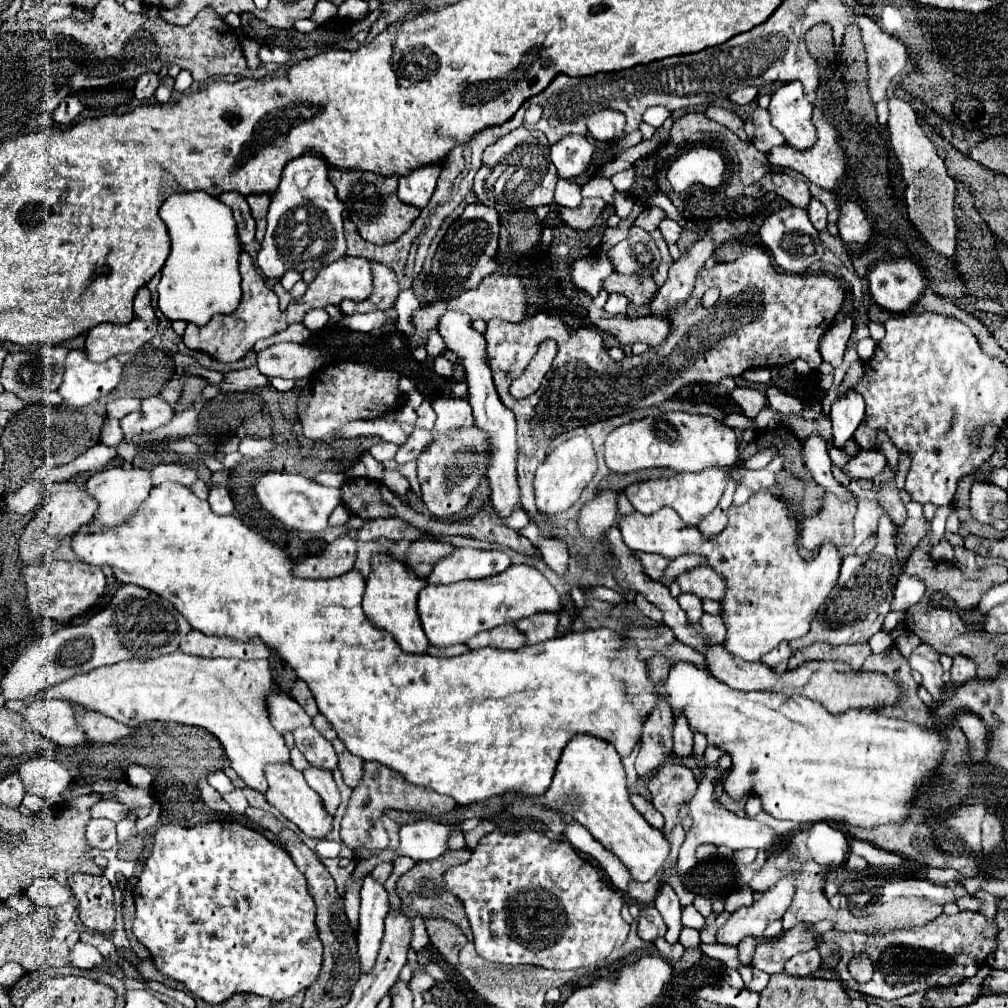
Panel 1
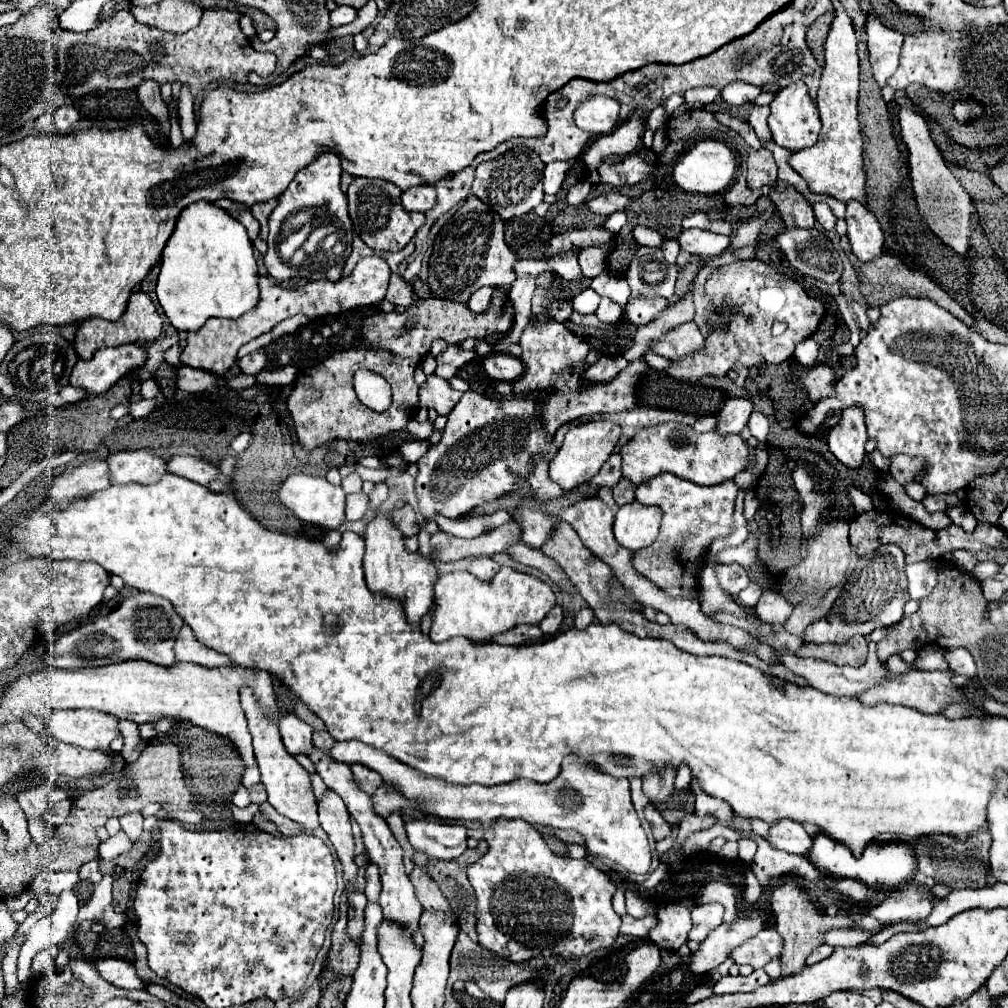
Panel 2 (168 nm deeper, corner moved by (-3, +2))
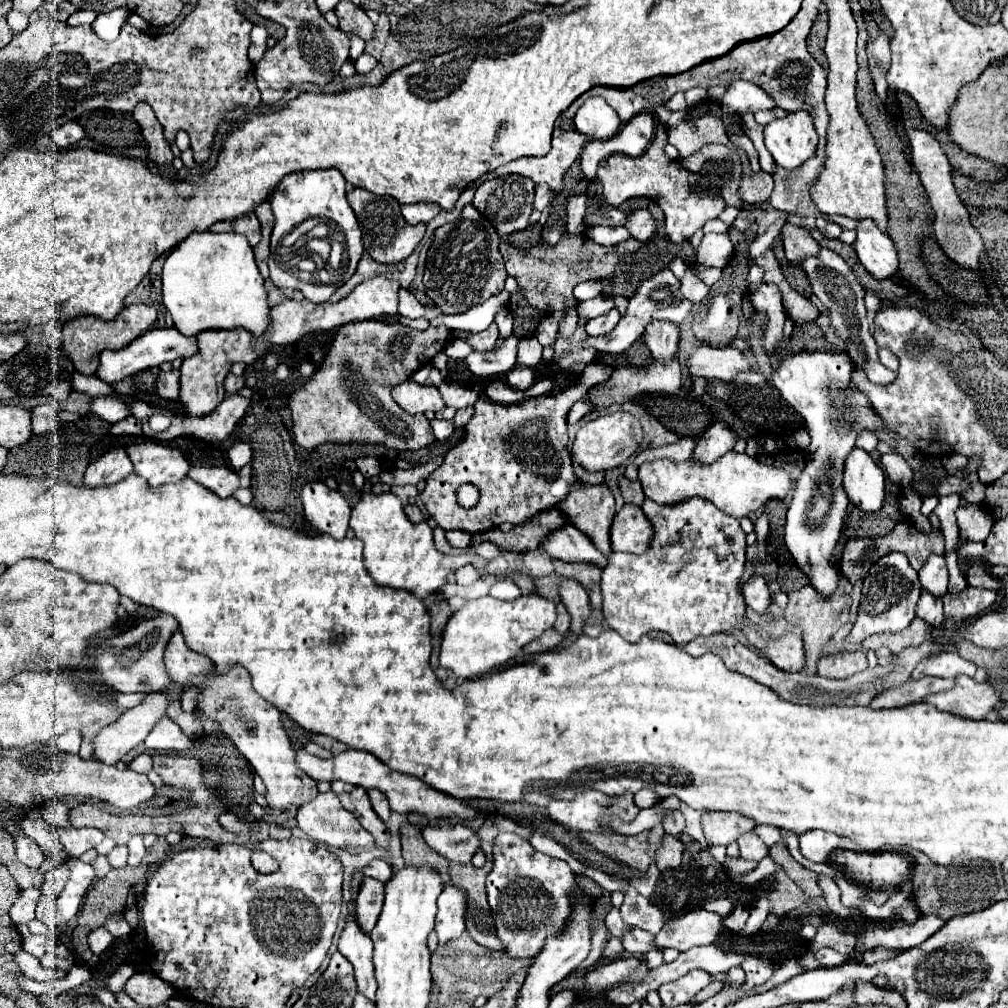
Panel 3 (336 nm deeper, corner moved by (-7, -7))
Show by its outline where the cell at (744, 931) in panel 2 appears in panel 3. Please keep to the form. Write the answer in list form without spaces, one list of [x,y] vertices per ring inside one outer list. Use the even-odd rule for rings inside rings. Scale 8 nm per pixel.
[[[693,969],[687,975],[683,975],[677,981],[665,983],[659,987],[659,997],[665,1007],[675,1007],[689,1003],[701,989],[705,989],[711,983],[711,975],[703,969]]]

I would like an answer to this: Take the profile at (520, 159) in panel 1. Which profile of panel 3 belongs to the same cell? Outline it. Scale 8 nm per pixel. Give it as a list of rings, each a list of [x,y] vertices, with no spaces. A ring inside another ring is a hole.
[[[503,175],[497,179],[483,181],[473,197],[473,205],[487,215],[487,219],[495,225],[499,235],[521,231],[529,225],[529,215],[533,211],[533,197],[535,197],[535,183],[523,175]]]

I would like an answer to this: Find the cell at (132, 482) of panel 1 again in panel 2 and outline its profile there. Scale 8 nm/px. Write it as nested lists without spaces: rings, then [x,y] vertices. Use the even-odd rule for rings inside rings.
[[[149,448],[113,452],[107,462],[111,484],[153,484],[167,472],[167,460]]]

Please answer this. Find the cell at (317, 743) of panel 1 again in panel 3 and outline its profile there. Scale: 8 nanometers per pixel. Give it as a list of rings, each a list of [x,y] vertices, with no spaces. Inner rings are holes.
[[[331,781],[331,791],[337,793],[341,805],[349,809],[357,817],[357,821],[373,835],[375,845],[381,849],[389,849],[391,833],[387,831],[385,823],[379,819],[379,815],[373,811],[367,791],[359,789],[359,785],[347,785],[345,781]]]

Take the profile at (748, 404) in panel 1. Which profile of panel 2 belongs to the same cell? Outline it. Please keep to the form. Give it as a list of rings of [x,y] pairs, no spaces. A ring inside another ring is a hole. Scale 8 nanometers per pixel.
[[[731,398],[725,402],[725,406],[719,410],[717,414],[717,426],[715,430],[723,436],[727,434],[739,434],[747,420],[749,420],[749,414],[753,412],[753,404],[745,398]]]

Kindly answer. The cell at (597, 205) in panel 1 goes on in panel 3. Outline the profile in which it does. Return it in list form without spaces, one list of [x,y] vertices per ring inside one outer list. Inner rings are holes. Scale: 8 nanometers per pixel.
[[[637,209],[625,219],[625,229],[631,233],[631,237],[647,241],[655,233],[655,221],[647,209]]]

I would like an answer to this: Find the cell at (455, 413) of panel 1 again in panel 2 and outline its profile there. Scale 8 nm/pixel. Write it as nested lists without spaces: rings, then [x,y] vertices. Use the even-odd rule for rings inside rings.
[[[435,374],[427,376],[423,386],[419,386],[421,408],[433,408],[433,410],[437,410],[439,416],[449,414],[453,410],[453,406],[459,402],[461,396],[463,396],[463,392],[453,390],[447,384],[447,380],[443,380]]]

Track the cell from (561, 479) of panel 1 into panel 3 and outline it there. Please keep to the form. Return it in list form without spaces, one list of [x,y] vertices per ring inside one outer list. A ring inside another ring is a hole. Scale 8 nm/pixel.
[[[625,411],[607,413],[595,421],[585,423],[577,431],[577,437],[571,447],[571,457],[589,473],[609,471],[613,467],[619,467],[625,459],[629,459],[639,449],[641,439],[643,439],[643,435],[641,435],[641,425],[639,425],[637,417],[633,417],[631,413],[625,413]]]

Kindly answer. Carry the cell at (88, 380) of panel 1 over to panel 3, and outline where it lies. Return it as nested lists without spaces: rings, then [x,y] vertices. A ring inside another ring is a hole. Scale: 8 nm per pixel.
[[[171,327],[171,329],[151,329],[143,337],[137,337],[131,345],[123,347],[121,351],[103,351],[101,357],[99,357],[99,369],[97,369],[95,377],[99,377],[101,381],[111,385],[111,383],[121,381],[125,377],[131,377],[139,371],[159,367],[161,363],[175,361],[177,357],[189,357],[193,353],[197,353],[195,337],[185,337],[175,327]]]

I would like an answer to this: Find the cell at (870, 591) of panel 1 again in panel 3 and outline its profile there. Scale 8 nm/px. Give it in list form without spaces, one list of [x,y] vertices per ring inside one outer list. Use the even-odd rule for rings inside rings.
[[[889,553],[881,557],[877,563],[883,563],[881,567],[871,567],[867,577],[863,579],[863,593],[861,593],[861,605],[857,621],[847,635],[845,643],[849,645],[861,645],[867,637],[875,633],[895,633],[909,627],[909,623],[915,617],[915,603],[919,601],[921,587],[917,579],[917,571],[909,565],[907,557],[903,553]]]

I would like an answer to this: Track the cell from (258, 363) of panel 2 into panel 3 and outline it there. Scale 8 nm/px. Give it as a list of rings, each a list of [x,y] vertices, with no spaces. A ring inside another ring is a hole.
[[[233,373],[227,375],[227,379],[225,379],[225,391],[227,393],[237,393],[243,387],[245,387],[245,377],[243,375],[233,375]]]

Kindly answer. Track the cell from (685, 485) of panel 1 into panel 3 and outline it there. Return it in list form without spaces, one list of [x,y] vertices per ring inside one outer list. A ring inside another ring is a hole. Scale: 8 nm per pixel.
[[[693,497],[675,505],[661,505],[653,499],[645,499],[641,505],[643,513],[655,529],[651,547],[643,555],[613,553],[607,567],[603,569],[601,591],[603,591],[603,617],[611,629],[621,633],[627,641],[637,641],[641,635],[659,629],[667,631],[675,645],[681,647],[691,639],[703,635],[739,629],[745,621],[745,601],[741,595],[739,581],[745,565],[745,533],[739,521],[719,511],[711,501]]]

